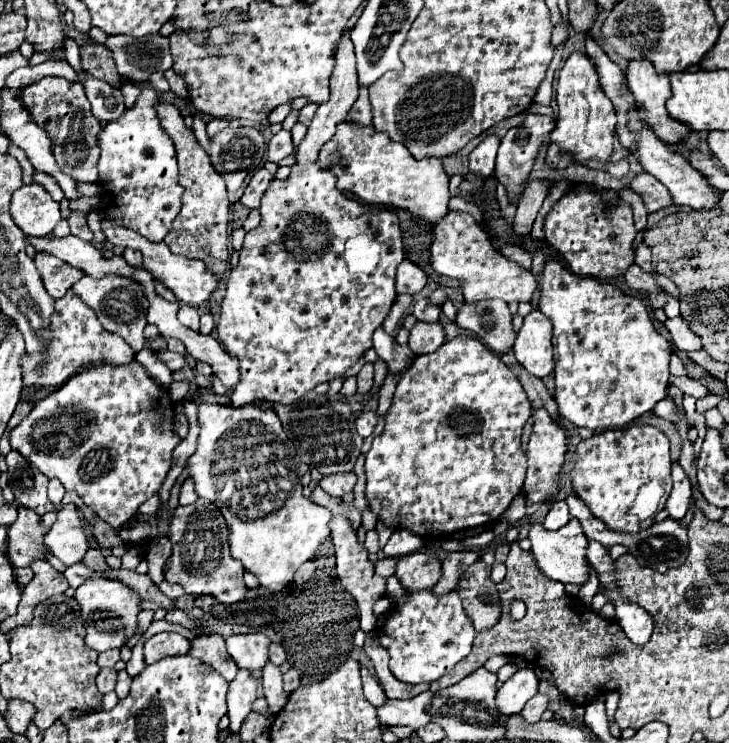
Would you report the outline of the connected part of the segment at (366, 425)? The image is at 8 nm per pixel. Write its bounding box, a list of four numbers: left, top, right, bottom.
[356,411,378,437]

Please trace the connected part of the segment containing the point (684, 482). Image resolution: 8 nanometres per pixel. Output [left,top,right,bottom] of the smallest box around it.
[664,461,692,519]

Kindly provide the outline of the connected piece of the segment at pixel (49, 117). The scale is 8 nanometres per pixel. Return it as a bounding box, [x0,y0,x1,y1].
[22,79,102,183]

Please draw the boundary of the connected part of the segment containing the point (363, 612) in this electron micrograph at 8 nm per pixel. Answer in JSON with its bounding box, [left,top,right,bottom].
[330,517,386,631]

